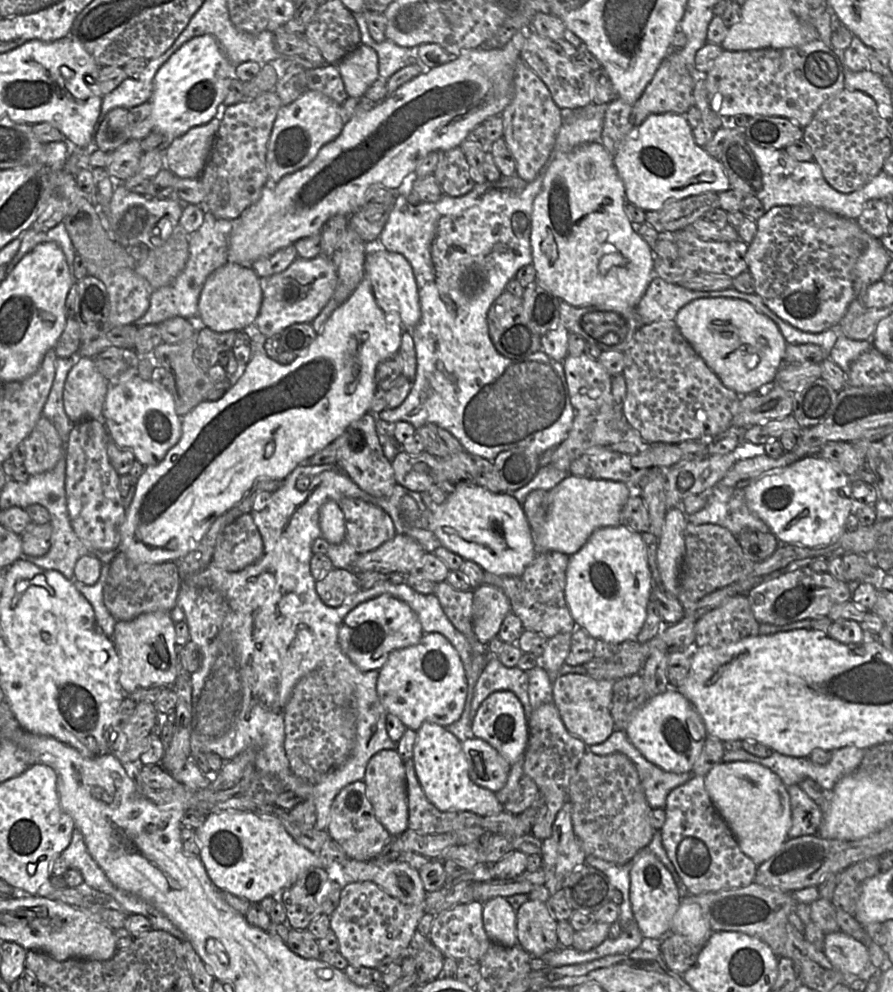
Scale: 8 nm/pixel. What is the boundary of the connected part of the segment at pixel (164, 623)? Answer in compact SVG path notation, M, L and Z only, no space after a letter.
M149 612L130 621L117 621L113 642L120 660L119 682L125 694L139 688L173 687L178 677L179 648L175 643L175 623L169 613Z

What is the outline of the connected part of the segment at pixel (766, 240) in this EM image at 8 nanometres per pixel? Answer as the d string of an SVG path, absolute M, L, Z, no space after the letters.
M812 205L775 206L765 212L757 221L757 231L747 250L747 270L755 285L755 294L760 296L764 304L779 318L791 326L809 333L819 333L836 327L845 316L850 303L855 299L855 266L859 257L866 250L873 238L865 232L856 221L836 215L825 209Z

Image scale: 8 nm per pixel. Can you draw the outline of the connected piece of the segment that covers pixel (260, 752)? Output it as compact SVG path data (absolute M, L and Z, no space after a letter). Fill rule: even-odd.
M300 464L298 465L283 481L282 486L274 492L262 492L256 496L253 502L253 507L250 512L251 516L253 517L254 523L257 526L264 546L264 553L262 557L254 564L244 568L241 571L237 572L230 572L224 569L221 569L215 566L212 562L209 564L207 568L201 571L198 574L192 575L190 577L185 578L181 581L177 605L183 610L185 614L185 622L189 628L190 640L193 641L195 644L198 645L202 652L202 663L200 668L191 674L191 683L192 683L192 720L191 720L191 735L190 735L190 757L194 758L198 754L201 753L210 753L213 752L219 755L224 761L229 761L234 758L236 755L240 754L245 750L253 750L255 752L255 770L260 773L265 773L268 775L274 775L278 779L281 780L285 789L287 791L294 792L297 796L301 799L312 799L316 809L316 823L314 828L317 830L325 830L328 826L329 820L329 813L330 808L333 803L333 799L338 795L338 793L348 784L351 784L356 781L361 781L364 779L365 771L368 762L370 759L382 750L397 750L398 744L392 741L386 730L386 710L382 706L376 691L376 683L378 679L378 671L361 671L359 670L342 652L339 643L338 643L338 630L339 627L345 618L345 616L354 609L357 605L362 602L368 601L374 597L387 594L393 596L404 603L406 603L417 615L422 630L425 633L439 633L443 635L453 646L457 647L457 649L461 651L470 651L470 644L466 637L460 633L453 624L449 621L447 616L445 615L437 597L434 594L430 595L423 595L412 588L410 588L407 583L403 584L393 584L389 580L383 580L377 582L373 587L368 590L360 590L353 595L348 596L343 603L339 607L328 607L326 606L321 599L319 598L316 590L315 590L315 582L316 580L311 575L310 571L310 560L313 556L312 552L312 543L313 541L321 536L321 531L319 527L319 511L321 506L329 501L333 500L337 503L342 498L358 498L365 502L371 503L375 505L375 499L379 499L380 497L374 497L369 495L368 493L361 490L344 472L337 472L337 471L325 471L317 476L311 478L311 483L309 488L304 491L300 492L296 489L296 481L299 476L307 476L309 474L309 465L308 464ZM317 668L328 668L331 670L335 678L341 685L349 686L352 690L352 700L354 702L354 708L357 711L357 720L356 720L356 737L354 746L349 757L346 759L344 764L339 768L335 769L332 773L330 773L323 781L311 785L307 784L301 779L297 778L290 770L289 763L285 754L284 750L284 739L285 739L285 730L284 730L284 711L286 703L292 693L292 690L296 683L306 674L309 672L317 669Z

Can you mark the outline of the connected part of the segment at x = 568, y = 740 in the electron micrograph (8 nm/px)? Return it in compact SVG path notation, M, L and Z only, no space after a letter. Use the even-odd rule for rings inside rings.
M554 702L533 709L528 721L528 747L524 755L524 775L530 777L545 795L545 804L538 810L532 835L543 841L549 838L560 809L567 800L570 780L588 747L565 727Z

